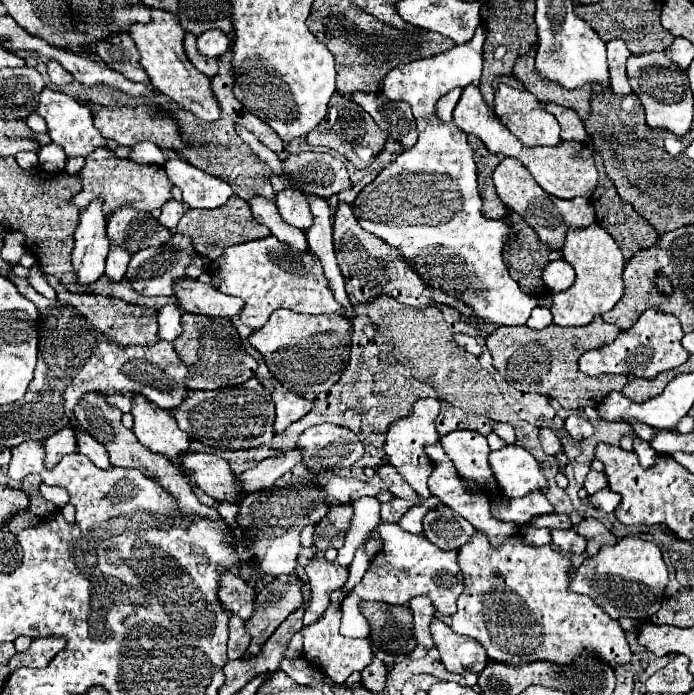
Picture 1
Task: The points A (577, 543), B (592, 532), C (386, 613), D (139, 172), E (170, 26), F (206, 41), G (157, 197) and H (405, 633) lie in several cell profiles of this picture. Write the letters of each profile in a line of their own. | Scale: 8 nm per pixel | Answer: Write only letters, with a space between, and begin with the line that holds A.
A
B
C H
D G
E
F

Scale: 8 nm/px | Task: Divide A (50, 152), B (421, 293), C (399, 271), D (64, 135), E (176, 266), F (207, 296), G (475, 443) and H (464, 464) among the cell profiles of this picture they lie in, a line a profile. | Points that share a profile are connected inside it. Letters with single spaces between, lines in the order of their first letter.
A
B C
D
E
F
G H

